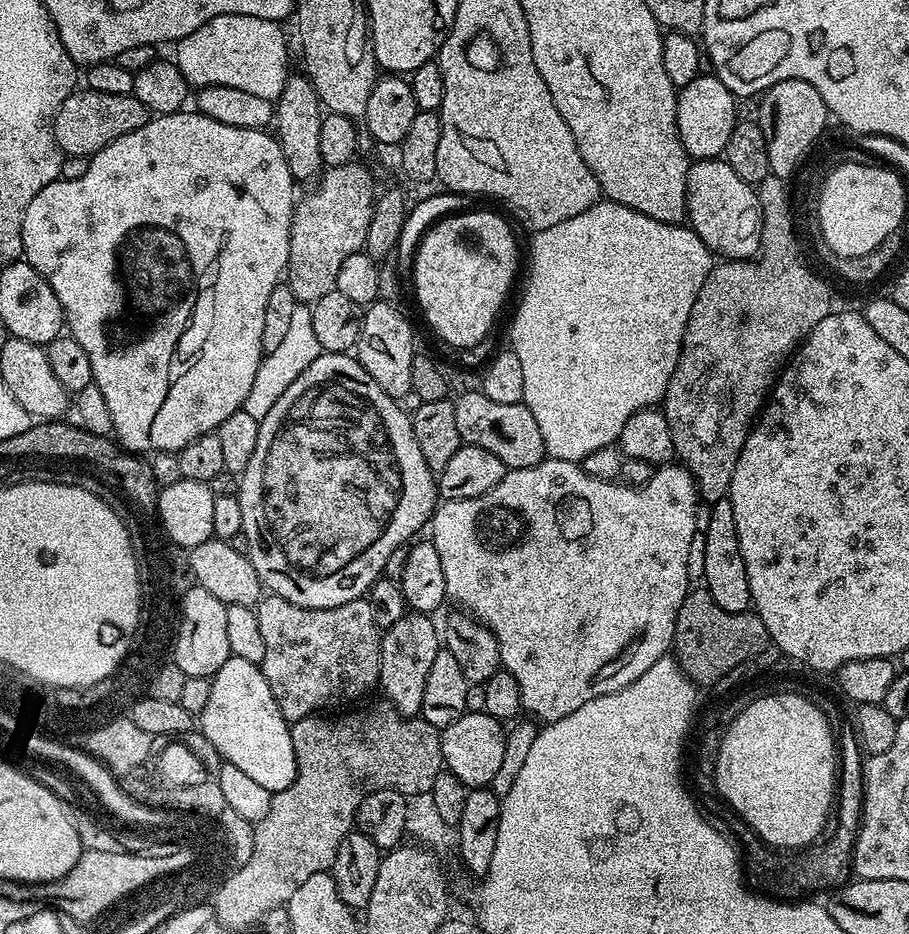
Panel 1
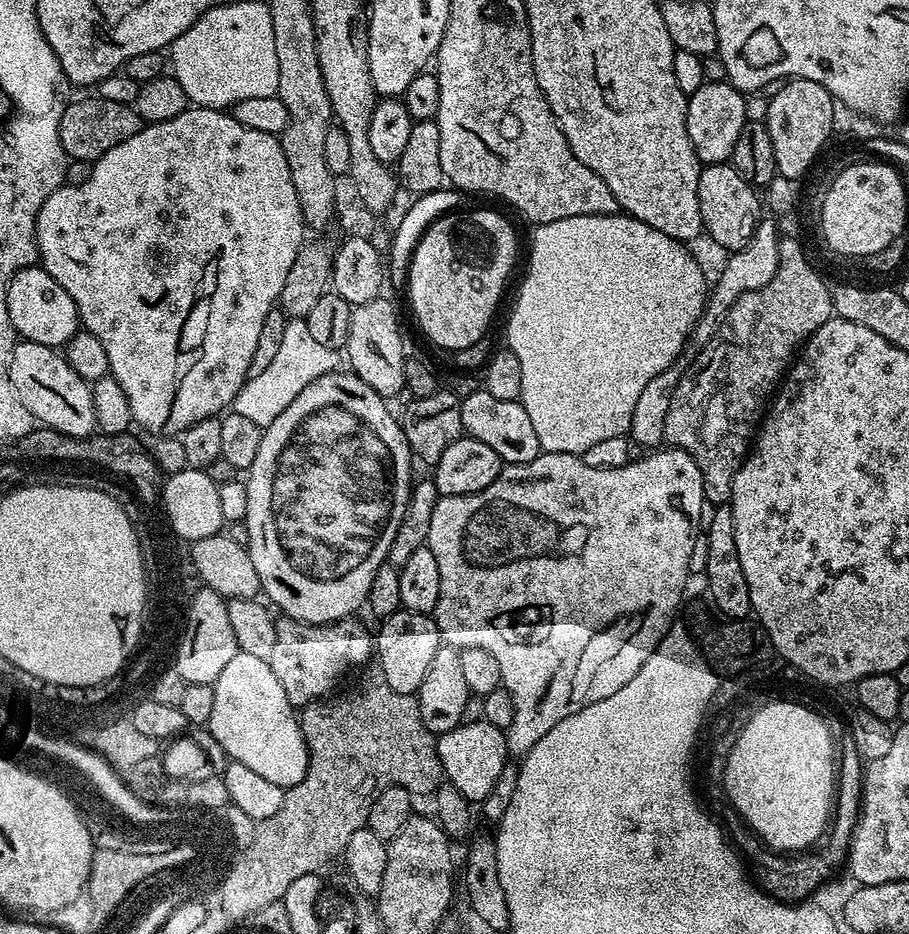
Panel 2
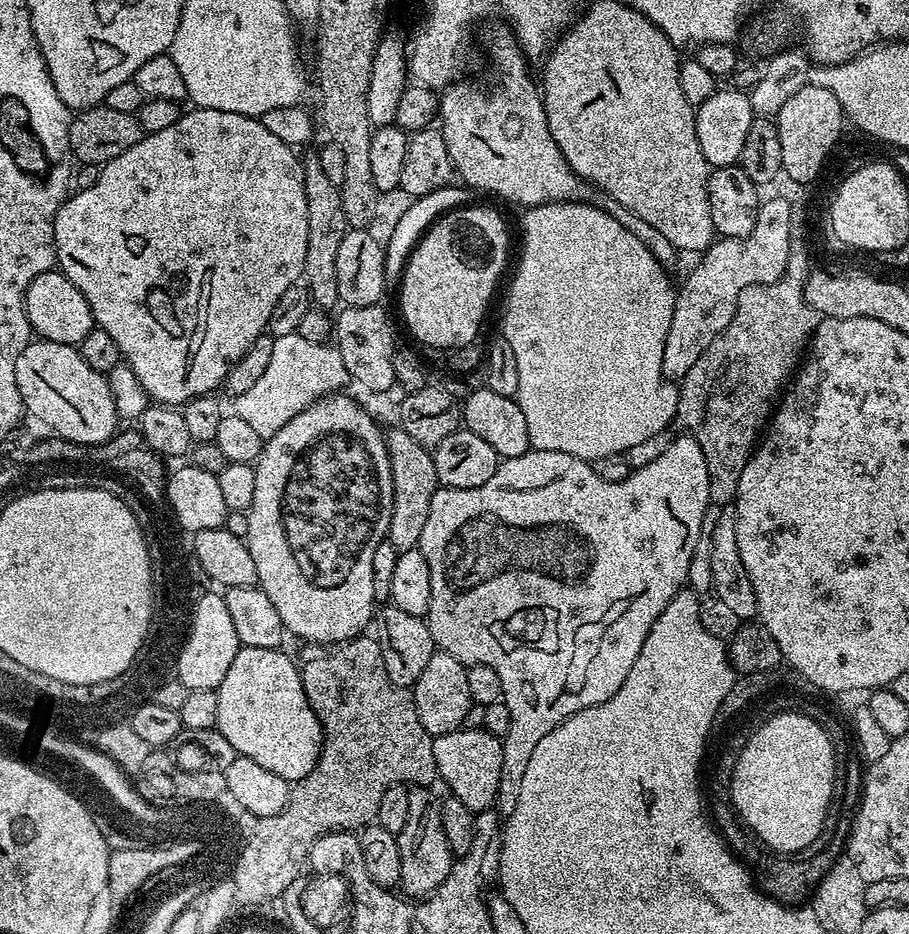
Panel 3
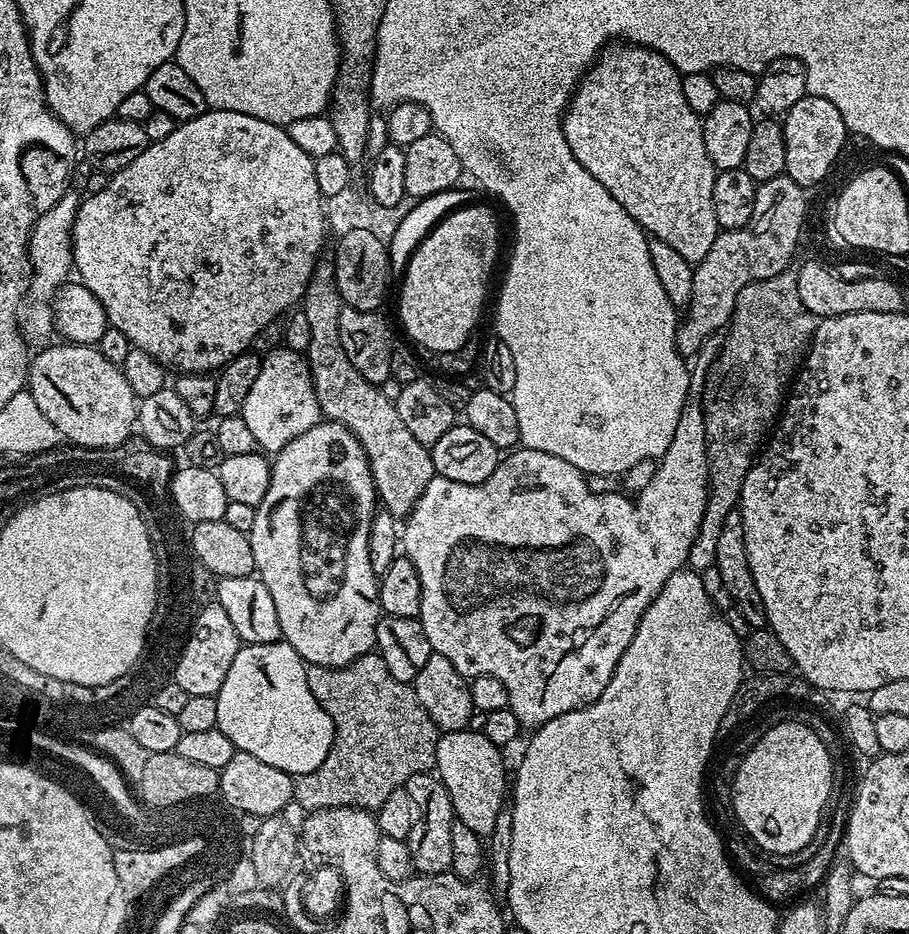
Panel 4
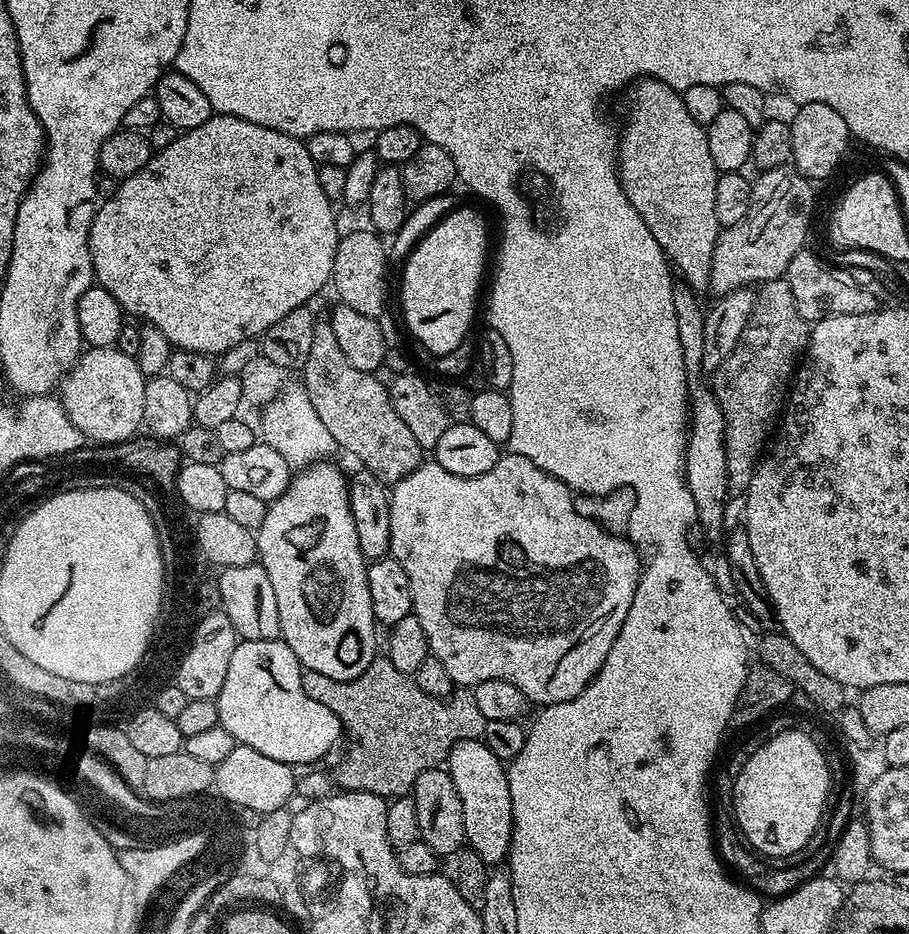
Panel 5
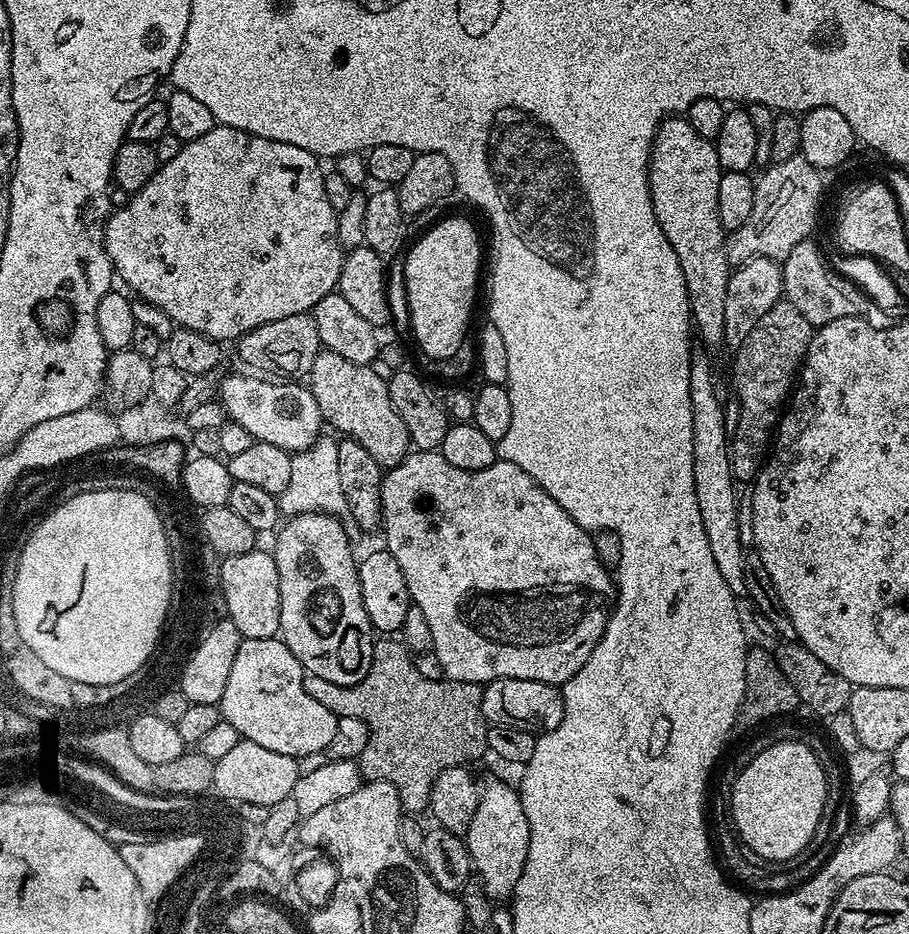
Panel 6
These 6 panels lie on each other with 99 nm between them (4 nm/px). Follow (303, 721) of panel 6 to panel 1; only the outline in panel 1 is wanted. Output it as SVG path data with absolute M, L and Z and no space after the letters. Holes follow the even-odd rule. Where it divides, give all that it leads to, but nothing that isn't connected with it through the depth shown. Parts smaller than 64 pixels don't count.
M229 656L228 661L211 677L210 699L206 701L206 710L198 717L199 731L203 732L210 742L214 742L214 750L218 750L221 761L238 766L250 779L257 781L266 790L281 792L294 782L296 777L296 759L294 758L294 742L290 742L290 724L285 720L282 710L278 710L278 702L272 693L270 682L266 682L264 671L259 664L246 662L246 658Z

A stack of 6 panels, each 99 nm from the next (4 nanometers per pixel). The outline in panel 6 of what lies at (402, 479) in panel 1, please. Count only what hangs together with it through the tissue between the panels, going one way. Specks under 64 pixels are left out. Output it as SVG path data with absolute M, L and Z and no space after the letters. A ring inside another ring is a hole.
M324 512L302 513L285 519L275 533L276 545L270 548L278 566L278 594L280 595L279 639L298 658L309 676L326 678L345 688L362 682L370 670L374 629L362 606L362 586L357 557L352 557L352 544L344 533L345 526L337 517Z

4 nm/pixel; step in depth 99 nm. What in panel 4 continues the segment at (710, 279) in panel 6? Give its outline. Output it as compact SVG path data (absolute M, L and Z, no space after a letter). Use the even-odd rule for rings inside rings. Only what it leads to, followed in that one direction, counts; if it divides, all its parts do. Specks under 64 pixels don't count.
M627 42L609 43L608 47L596 57L596 63L584 73L576 93L568 101L568 109L564 112L563 129L570 150L574 150L574 158L578 158L578 162L582 162L582 166L586 166L586 170L590 170L590 174L594 174L594 178L598 178L598 182L602 182L602 186L606 186L606 190L610 190L610 194L618 198L618 206L622 206L622 210L626 210L626 214L630 214L630 218L634 218L634 222L638 222L649 237L666 242L666 246L678 250L678 254L682 254L686 262L695 266L702 258L706 258L710 246L714 246L714 238L722 231L718 218L714 218L714 182L718 169L714 166L710 154L706 154L702 117L694 110L690 110L690 105L682 95L681 75L682 73L665 56L652 48L641 48Z

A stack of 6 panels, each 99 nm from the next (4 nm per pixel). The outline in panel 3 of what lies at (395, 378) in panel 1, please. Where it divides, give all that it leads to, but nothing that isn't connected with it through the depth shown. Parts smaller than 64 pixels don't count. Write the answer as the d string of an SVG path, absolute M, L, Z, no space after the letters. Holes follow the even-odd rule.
M383 303L370 306L344 306L339 309L340 317L334 320L334 347L340 353L344 368L353 381L357 380L372 392L384 392L396 384L394 356L398 349L396 332Z

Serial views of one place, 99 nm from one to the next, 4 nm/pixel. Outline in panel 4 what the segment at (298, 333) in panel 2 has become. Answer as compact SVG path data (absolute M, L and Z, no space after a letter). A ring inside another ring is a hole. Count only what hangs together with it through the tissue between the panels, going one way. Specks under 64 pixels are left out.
M279 346L265 355L260 361L258 378L250 394L246 394L246 402L239 416L253 432L257 449L268 454L280 452L294 442L298 434L306 434L306 430L310 430L322 418L307 359L287 346Z

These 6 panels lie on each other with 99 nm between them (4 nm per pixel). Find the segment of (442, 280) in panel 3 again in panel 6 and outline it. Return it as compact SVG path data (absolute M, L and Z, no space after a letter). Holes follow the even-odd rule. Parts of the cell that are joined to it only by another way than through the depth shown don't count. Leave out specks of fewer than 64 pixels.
M448 216L440 220L412 249L404 260L404 296L408 299L408 324L416 344L432 362L449 358L458 346L469 339L468 323L476 304L476 287L480 284L480 232L464 216Z

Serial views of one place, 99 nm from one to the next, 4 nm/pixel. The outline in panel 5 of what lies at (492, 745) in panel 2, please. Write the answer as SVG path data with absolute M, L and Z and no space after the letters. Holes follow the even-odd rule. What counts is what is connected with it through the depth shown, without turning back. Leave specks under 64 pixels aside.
M483 739L463 740L448 751L446 769L450 778L453 779L454 787L458 790L458 798L462 800L463 821L465 822L465 841L467 847L482 858L490 866L500 866L509 859L512 851L512 795L508 785L508 770L505 761L499 760L488 747Z

